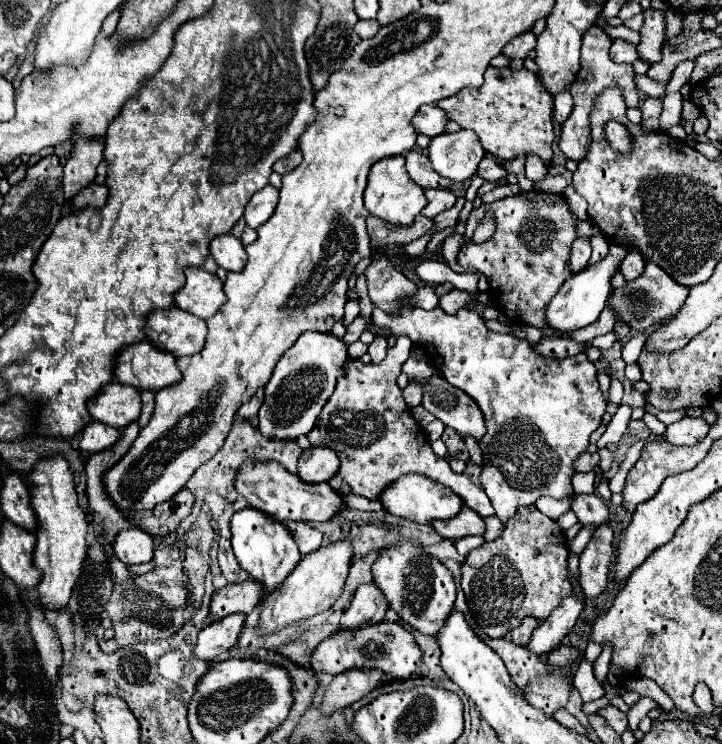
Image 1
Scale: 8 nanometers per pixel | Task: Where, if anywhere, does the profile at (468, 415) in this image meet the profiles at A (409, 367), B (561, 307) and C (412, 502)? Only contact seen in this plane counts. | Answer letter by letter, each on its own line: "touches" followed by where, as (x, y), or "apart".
A: touches (430, 379)
B: apart
C: apart

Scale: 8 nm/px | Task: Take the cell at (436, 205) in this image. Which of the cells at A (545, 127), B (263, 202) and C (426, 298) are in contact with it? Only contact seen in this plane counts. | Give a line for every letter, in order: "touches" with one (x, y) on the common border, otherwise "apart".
A: apart
B: apart
C: apart

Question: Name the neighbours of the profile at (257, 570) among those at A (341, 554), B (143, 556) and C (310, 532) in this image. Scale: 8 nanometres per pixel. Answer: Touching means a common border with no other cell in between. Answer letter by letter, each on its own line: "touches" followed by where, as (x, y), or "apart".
A: touches (286, 575)
B: apart
C: touches (296, 544)

